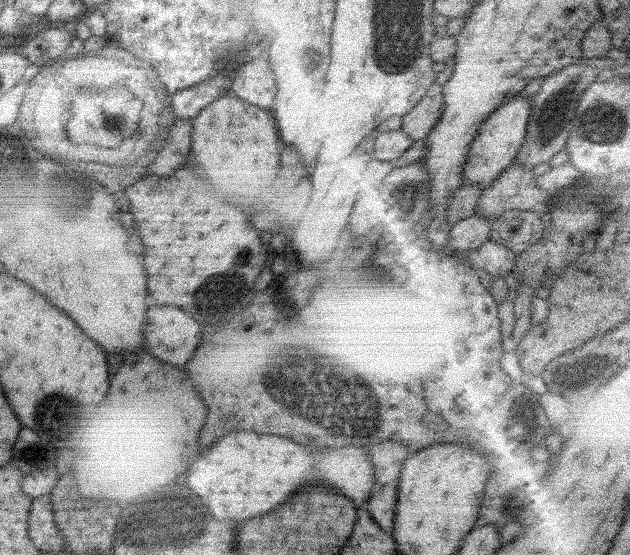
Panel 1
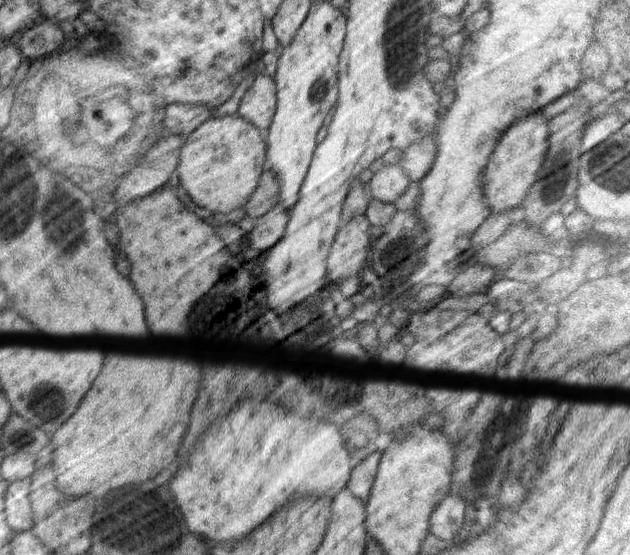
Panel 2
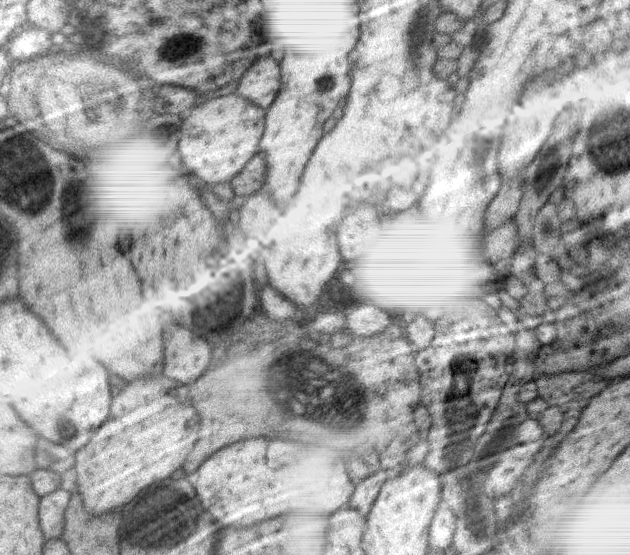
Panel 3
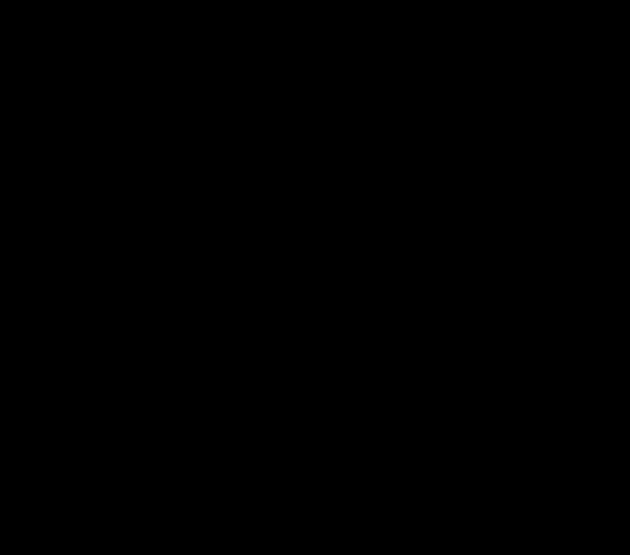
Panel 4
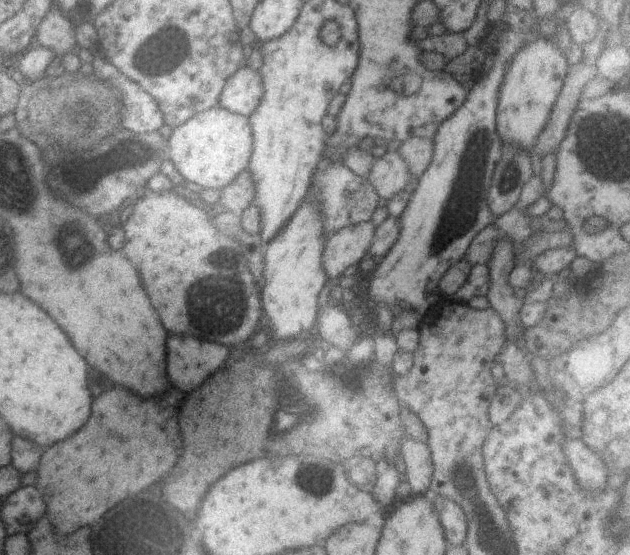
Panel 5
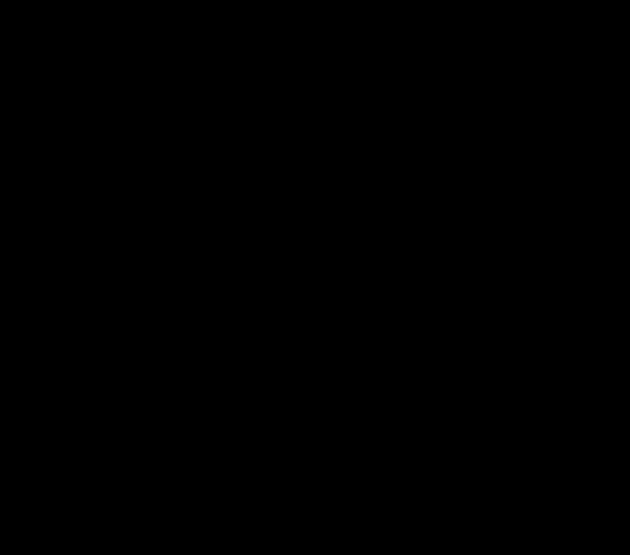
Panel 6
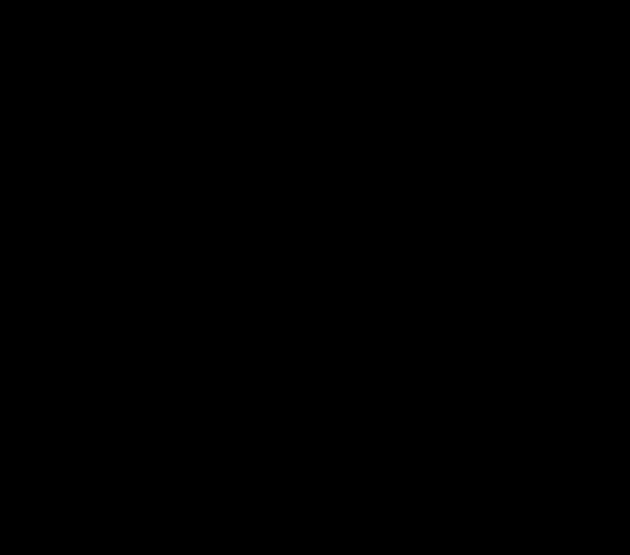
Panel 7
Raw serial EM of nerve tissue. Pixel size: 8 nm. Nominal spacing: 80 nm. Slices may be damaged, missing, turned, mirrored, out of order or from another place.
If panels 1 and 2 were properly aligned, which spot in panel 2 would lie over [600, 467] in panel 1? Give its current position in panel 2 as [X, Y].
[576, 476]

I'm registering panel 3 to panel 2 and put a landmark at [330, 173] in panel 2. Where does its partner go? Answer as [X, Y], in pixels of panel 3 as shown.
[337, 161]

